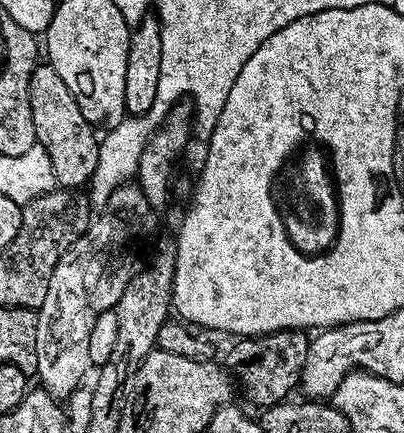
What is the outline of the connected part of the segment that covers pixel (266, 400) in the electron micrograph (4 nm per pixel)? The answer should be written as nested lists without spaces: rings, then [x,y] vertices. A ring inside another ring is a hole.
[[[283,329],[277,333],[265,333],[263,335],[249,335],[237,340],[236,346],[228,353],[226,368],[232,374],[235,384],[259,407],[277,405],[280,401],[287,401],[297,392],[302,371],[306,367],[306,351],[308,350],[309,334],[303,329]]]

